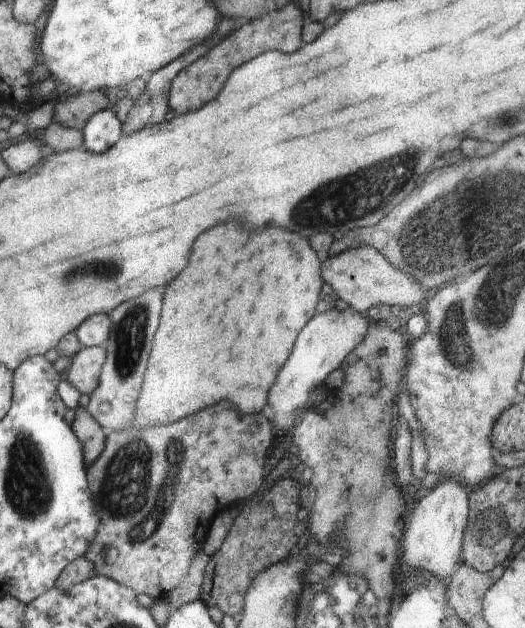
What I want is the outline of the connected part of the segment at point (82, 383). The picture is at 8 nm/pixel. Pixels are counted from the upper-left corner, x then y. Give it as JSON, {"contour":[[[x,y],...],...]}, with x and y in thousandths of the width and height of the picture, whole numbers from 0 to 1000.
{"contour":[[[198,549],[158,551],[139,568],[135,584],[126,591],[131,607],[156,627],[175,627],[190,613],[194,583],[200,581]]]}

